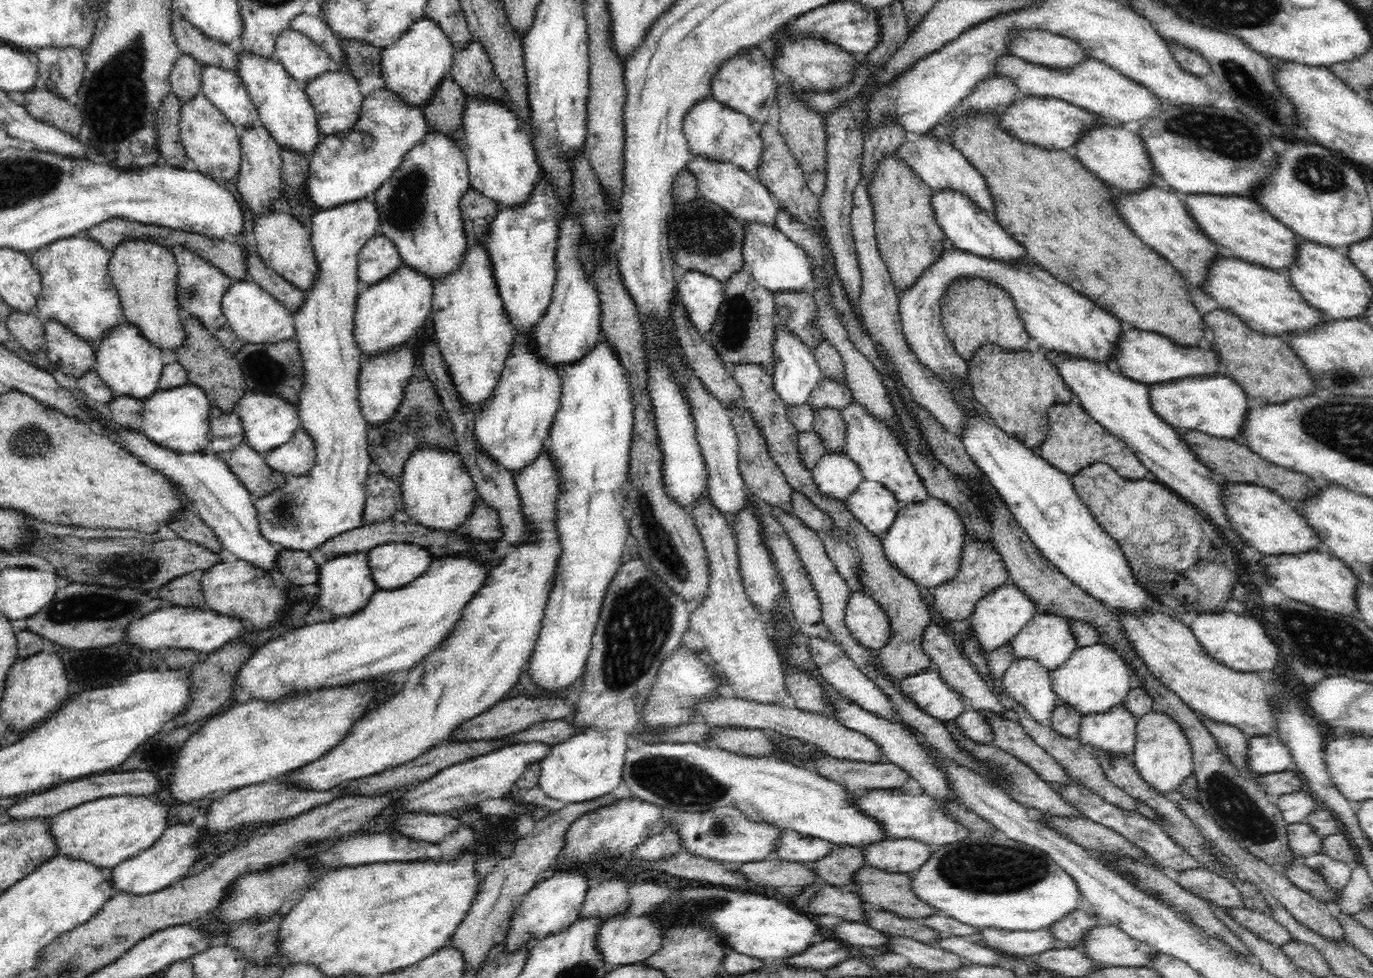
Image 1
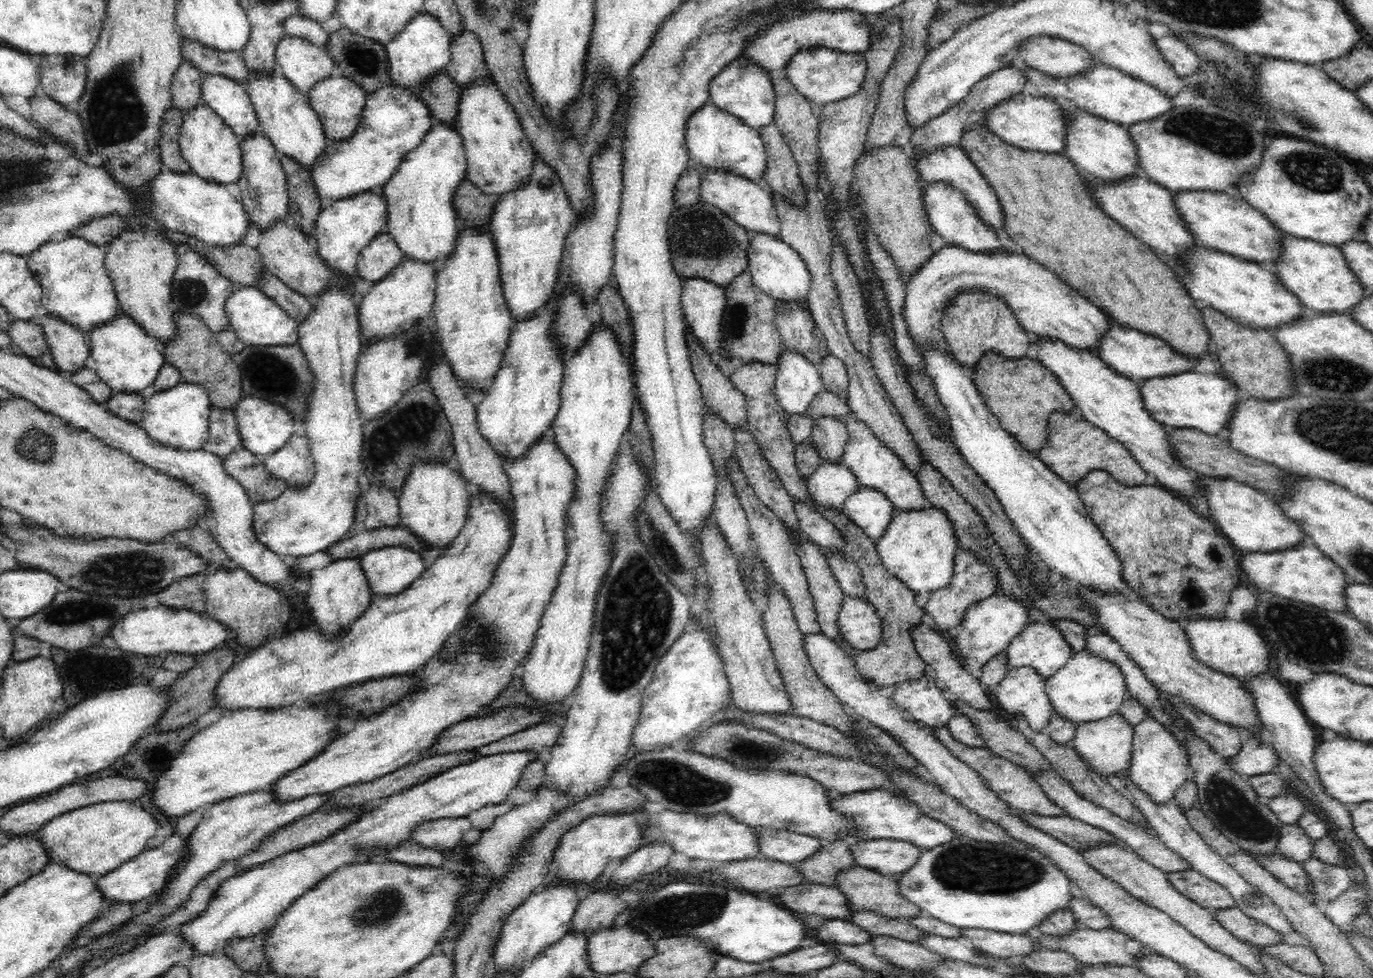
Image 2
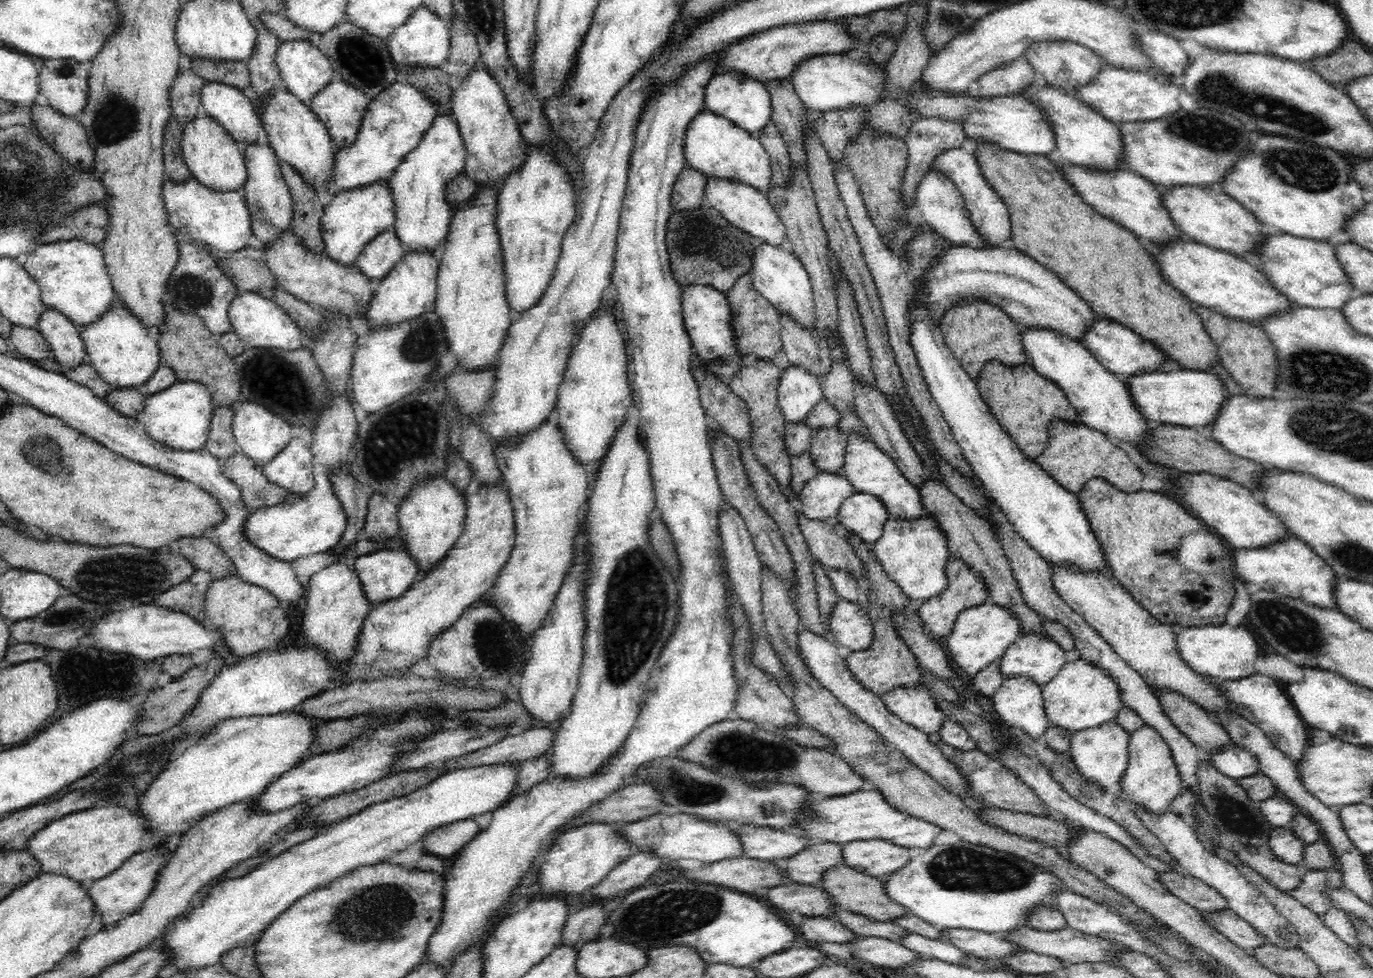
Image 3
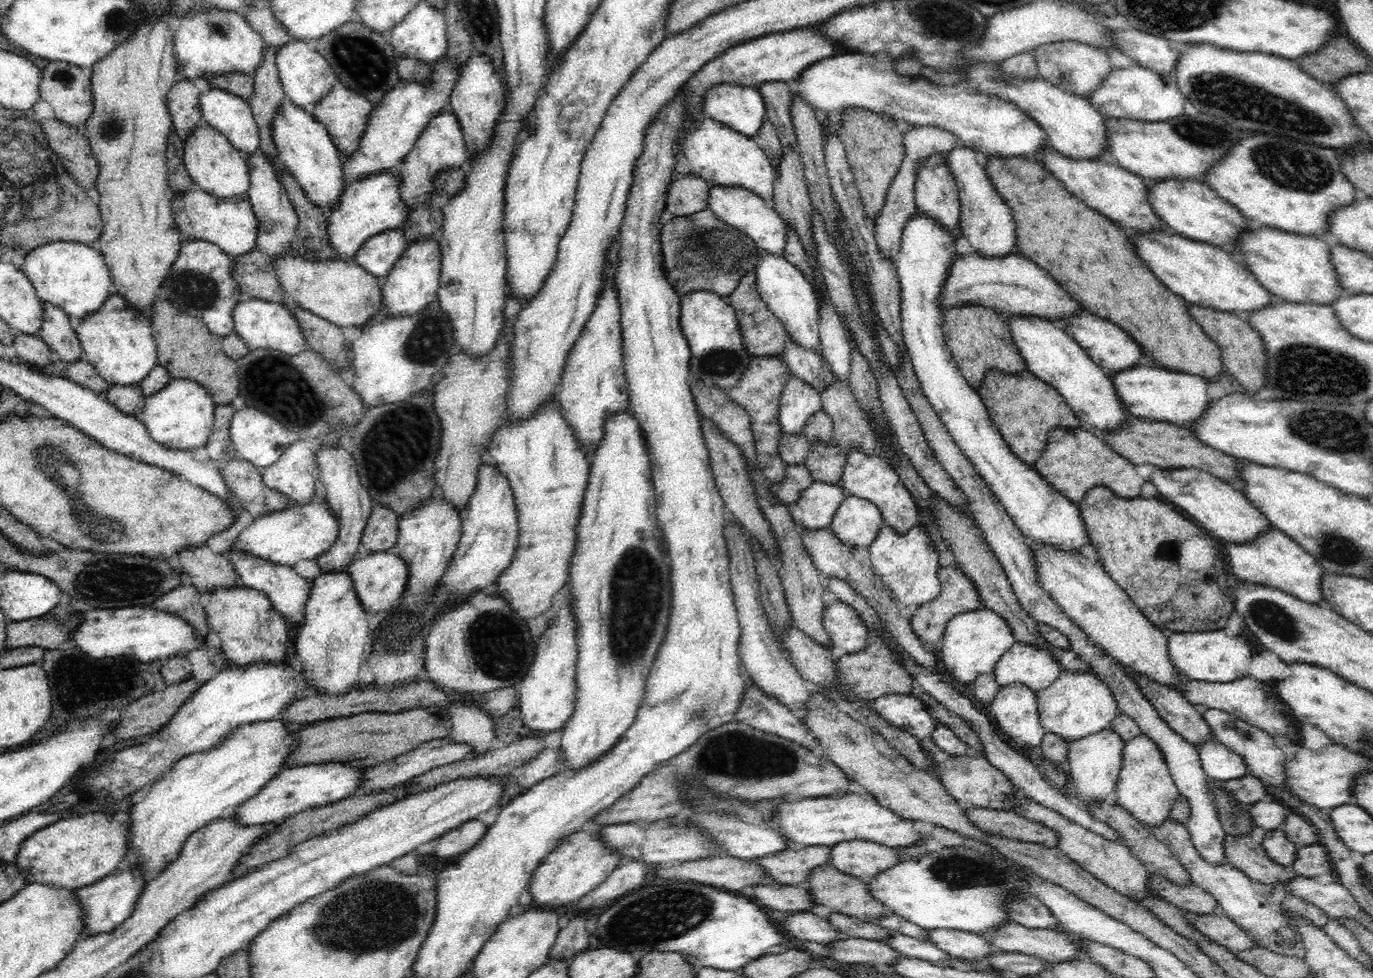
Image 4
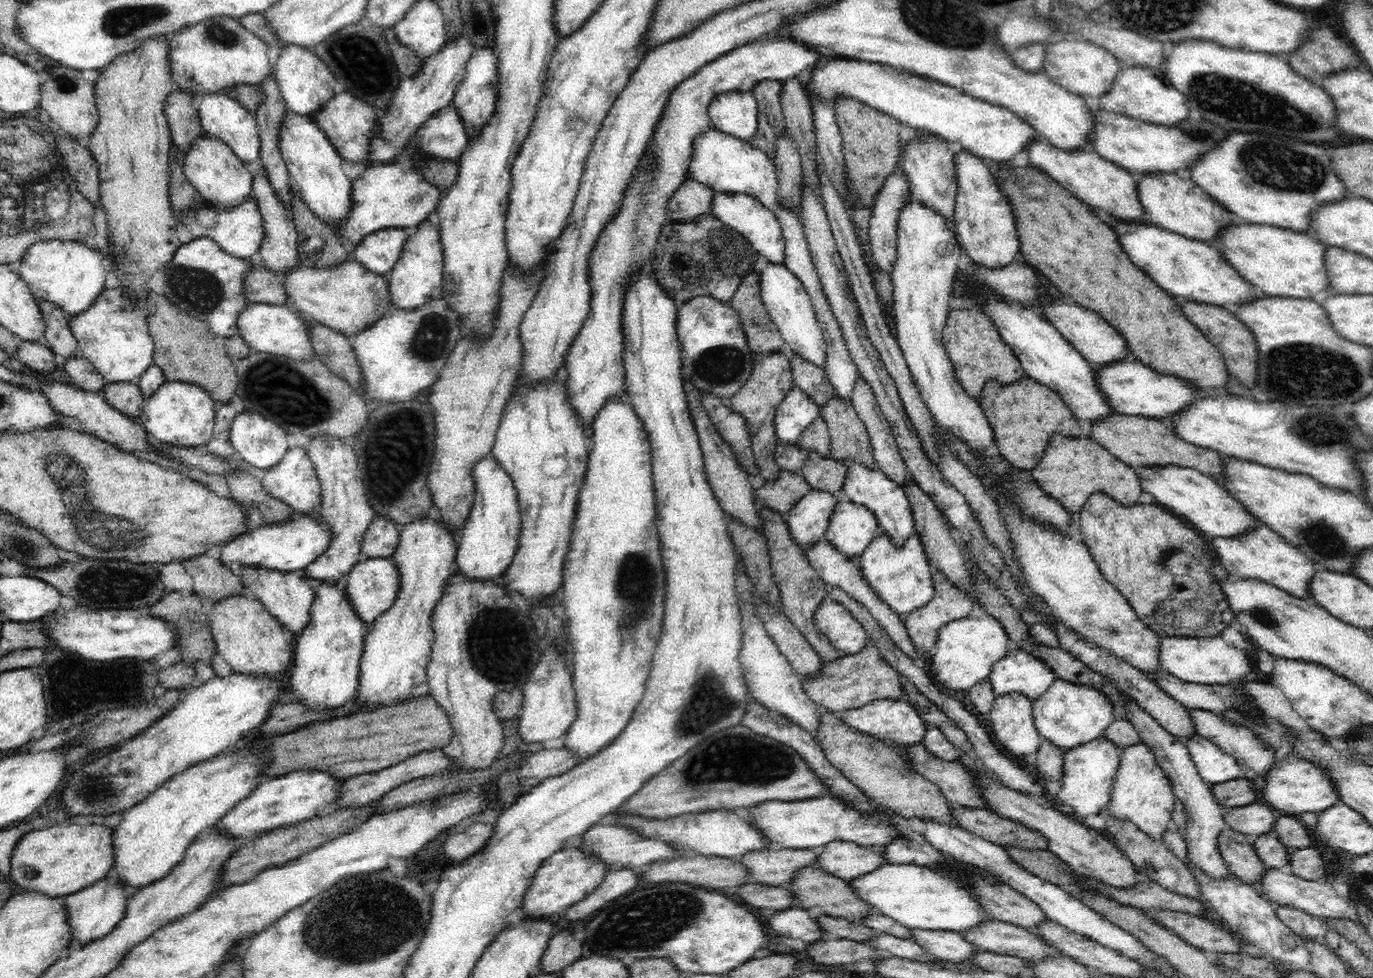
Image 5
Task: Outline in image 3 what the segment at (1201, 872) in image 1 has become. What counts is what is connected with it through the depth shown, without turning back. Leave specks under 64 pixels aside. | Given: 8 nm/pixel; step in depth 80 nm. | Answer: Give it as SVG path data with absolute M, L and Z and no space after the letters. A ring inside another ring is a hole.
M1170 870L1159 873L1158 877L1168 892L1205 914L1221 911L1227 907L1227 900L1215 888L1204 884L1194 876Z

